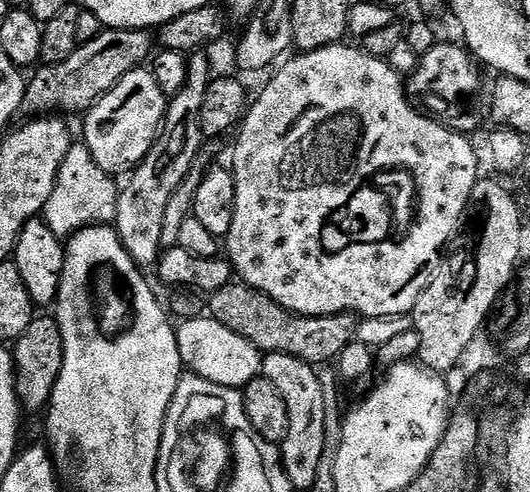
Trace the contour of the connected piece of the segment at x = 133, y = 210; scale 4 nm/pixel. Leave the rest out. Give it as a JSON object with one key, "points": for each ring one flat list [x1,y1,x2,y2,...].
{"points":[[206,53,194,54,198,55,191,54,188,59,188,81,184,81,184,89,180,89,180,93,176,93,169,100,158,139,144,157,144,161,129,172,125,180,127,183,123,182,118,192,118,212,113,226,118,232,118,240,139,269,153,268,157,264,164,250,160,236,163,234,164,213,167,212,169,198,177,192,177,187,204,144,198,118,212,72]]}

